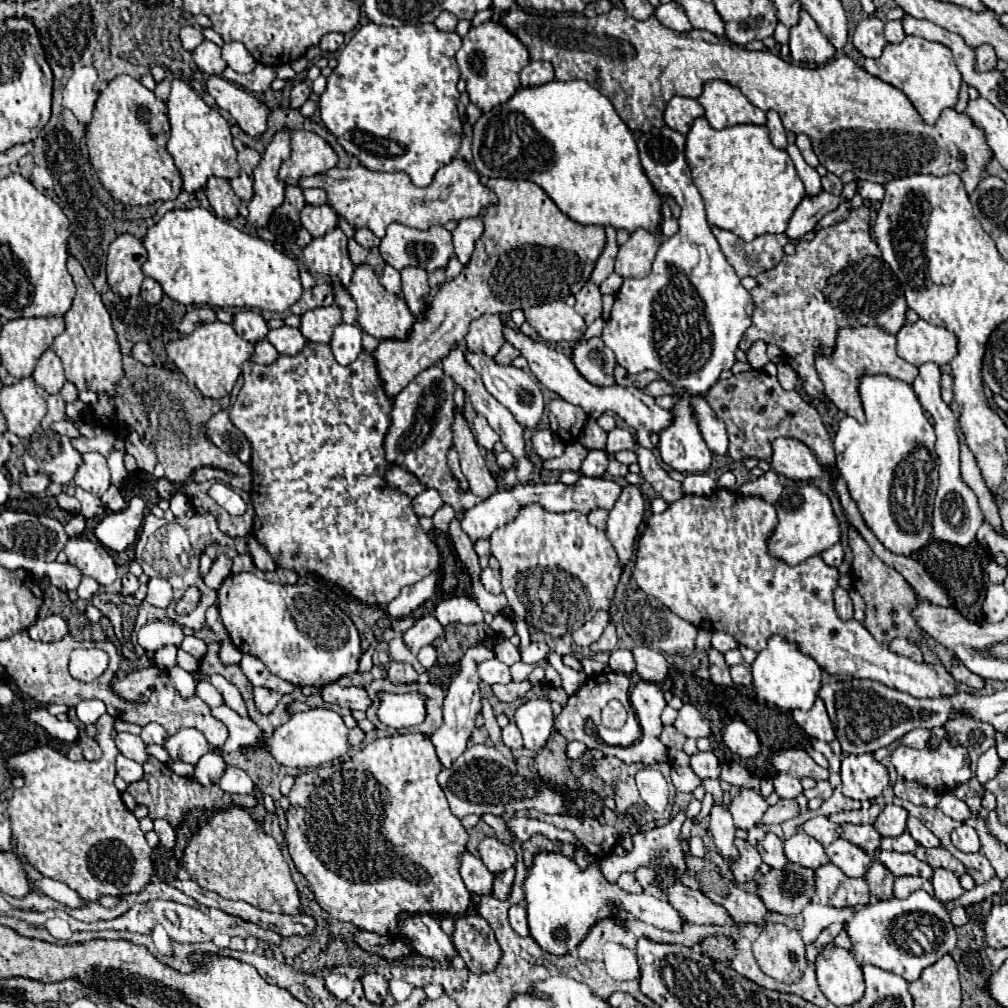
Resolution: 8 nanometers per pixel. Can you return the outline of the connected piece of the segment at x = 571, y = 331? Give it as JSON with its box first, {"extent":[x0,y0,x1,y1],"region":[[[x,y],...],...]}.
{"extent":[525,300,585,342],"region":[[[555,300],[549,304],[533,306],[525,312],[527,322],[539,332],[545,342],[577,342],[585,330],[585,320],[565,302]]]}

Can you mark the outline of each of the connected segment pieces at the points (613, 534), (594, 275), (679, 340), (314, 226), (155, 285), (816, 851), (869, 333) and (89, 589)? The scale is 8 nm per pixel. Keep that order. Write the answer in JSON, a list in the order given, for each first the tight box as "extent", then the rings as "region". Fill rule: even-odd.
[{"extent":[607,486,645,568],"region":[[[625,486],[615,508],[609,512],[607,518],[607,538],[613,544],[619,566],[625,568],[633,554],[633,544],[639,532],[639,524],[643,522],[645,514],[645,500],[639,492],[639,486]]]},{"extent":[591,228,617,284],"region":[[[605,228],[607,232],[607,242],[605,242],[605,248],[599,256],[599,260],[595,262],[595,268],[591,272],[591,282],[593,284],[601,284],[611,272],[613,272],[613,262],[615,262],[615,256],[617,256],[617,240],[615,240],[615,230],[613,228]]]},{"extent":[601,126,753,472],"region":[[[667,126],[653,128],[639,138],[637,146],[653,186],[661,194],[673,196],[683,212],[679,216],[679,232],[663,240],[653,260],[653,272],[641,280],[623,280],[601,340],[613,350],[623,368],[655,370],[661,374],[661,380],[673,386],[677,398],[671,408],[673,422],[657,434],[659,454],[677,472],[705,472],[711,466],[713,454],[699,432],[691,400],[705,396],[719,380],[719,374],[735,364],[739,340],[751,326],[753,302],[705,220],[701,194],[685,162],[685,136]]]},{"extent":[301,204,339,238],"region":[[[307,204],[303,210],[301,210],[301,224],[309,230],[309,234],[313,238],[323,238],[329,230],[337,228],[339,220],[337,220],[337,214],[333,212],[331,206],[311,206]]]},{"extent":[141,278,163,304],"region":[[[145,278],[141,284],[141,298],[145,298],[145,302],[149,302],[149,304],[161,302],[163,290],[161,290],[159,282],[155,282],[153,278]]]},{"extent":[785,832,829,870],"region":[[[797,832],[795,836],[785,840],[785,854],[789,862],[801,864],[813,870],[829,862],[823,844],[819,844],[815,838],[807,836],[805,832]]]},{"extent":[815,326,917,422],"region":[[[869,326],[841,328],[833,354],[829,358],[819,356],[815,366],[817,366],[819,378],[825,384],[827,398],[841,412],[845,412],[847,416],[857,418],[859,422],[865,420],[861,398],[859,398],[859,380],[865,374],[885,374],[889,378],[897,378],[897,380],[903,380],[907,384],[913,384],[913,378],[917,378],[917,368],[913,364],[905,362],[897,354],[897,350],[895,350],[895,336],[887,334],[883,328],[877,328],[877,326],[873,326],[873,328],[869,328]]]},{"extent":[77,578,99,600],"region":[[[83,578],[81,584],[79,584],[79,588],[77,588],[77,594],[79,594],[79,598],[89,600],[91,596],[97,594],[97,590],[99,590],[99,584],[93,578]]]}]

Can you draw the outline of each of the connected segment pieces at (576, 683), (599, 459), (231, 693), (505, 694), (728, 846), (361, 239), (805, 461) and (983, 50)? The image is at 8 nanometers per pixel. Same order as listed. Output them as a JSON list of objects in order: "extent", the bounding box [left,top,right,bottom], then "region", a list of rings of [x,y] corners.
[{"extent":[547,650,587,696],"region":[[[551,650],[551,654],[549,654],[547,660],[549,660],[549,664],[559,672],[559,676],[561,676],[561,680],[563,680],[563,688],[565,688],[565,692],[567,692],[569,696],[575,694],[575,692],[585,684],[585,680],[587,680],[585,672],[579,672],[579,670],[573,670],[573,668],[565,666],[565,664],[561,662],[561,656],[559,656],[557,652]]]},{"extent":[581,450,609,478],"region":[[[593,450],[587,454],[587,458],[583,460],[581,464],[581,474],[585,476],[591,476],[591,478],[599,478],[599,476],[605,476],[605,470],[607,470],[607,462],[609,462],[609,456],[607,452],[601,452],[601,450]]]},{"extent":[211,674,247,716],"region":[[[213,674],[211,678],[213,678],[211,684],[219,690],[219,694],[223,696],[223,702],[225,702],[231,710],[235,710],[237,714],[247,716],[247,708],[245,708],[245,702],[243,702],[239,690],[237,690],[231,682],[227,682],[223,676],[219,676],[219,674]]]},{"extent":[493,680,531,702],"region":[[[529,680],[527,682],[519,682],[519,684],[515,684],[515,682],[509,682],[509,684],[495,684],[493,686],[493,694],[497,696],[497,700],[501,700],[501,702],[515,702],[517,698],[521,698],[521,696],[525,696],[527,692],[529,692],[529,688],[531,688],[531,684],[529,684]]]},{"extent":[709,804,739,862],"region":[[[715,804],[711,810],[711,816],[709,816],[709,828],[713,834],[715,850],[723,856],[723,860],[731,862],[731,860],[739,858],[737,848],[733,844],[735,842],[735,826],[733,826],[731,814]]]},{"extent":[355,228,379,248],"region":[[[359,228],[359,230],[355,230],[355,240],[363,246],[363,248],[373,248],[373,246],[379,246],[379,238],[373,234],[373,232],[369,232],[367,228]]]},{"extent":[771,438,823,482],"region":[[[777,438],[773,442],[771,466],[777,474],[797,482],[809,482],[823,476],[823,470],[813,452],[795,438]]]},{"extent":[975,44,997,72],"region":[[[983,44],[975,50],[975,70],[977,72],[987,72],[987,70],[995,70],[997,66],[997,56],[995,50],[989,44]]]}]

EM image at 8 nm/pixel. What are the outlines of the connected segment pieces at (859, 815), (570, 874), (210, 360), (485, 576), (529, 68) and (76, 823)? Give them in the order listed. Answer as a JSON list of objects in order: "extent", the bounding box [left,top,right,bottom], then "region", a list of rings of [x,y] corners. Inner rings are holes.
[{"extent":[829,805,878,824],"region":[[[871,805],[869,809],[858,809],[835,813],[829,816],[829,820],[836,824],[873,824],[878,816],[878,805]]]},{"extent":[523,852,685,956],"region":[[[559,852],[535,856],[523,890],[527,898],[529,934],[545,952],[555,956],[565,956],[569,950],[577,948],[579,942],[587,936],[589,928],[595,924],[595,914],[605,906],[615,906],[619,912],[629,912],[641,922],[667,932],[681,932],[685,926],[685,918],[665,898],[657,898],[653,894],[627,894],[617,884],[609,884],[599,866],[579,870],[573,860]]]},{"extent":[167,320,253,400],"region":[[[217,320],[213,324],[201,324],[193,334],[167,344],[167,356],[187,376],[187,380],[199,388],[203,396],[217,400],[233,390],[243,362],[253,356],[253,344],[237,336],[231,324]]]},{"extent":[479,568,501,594],"region":[[[485,568],[485,570],[481,570],[479,578],[481,578],[481,584],[485,586],[487,592],[491,592],[491,594],[501,594],[501,572],[499,572],[499,570]]]},{"extent":[521,62,555,86],"region":[[[529,62],[521,70],[521,86],[543,86],[545,82],[555,80],[553,66],[549,62]]]},{"extent":[7,714,153,902],"region":[[[109,714],[97,720],[97,728],[99,728],[97,740],[101,742],[101,750],[103,750],[103,756],[97,762],[72,761],[51,746],[39,746],[7,758],[7,766],[19,772],[25,780],[25,786],[15,790],[9,802],[9,822],[11,822],[15,852],[23,856],[45,878],[67,884],[83,900],[89,902],[99,900],[99,896],[103,894],[123,898],[125,894],[141,892],[153,876],[151,848],[145,840],[145,834],[139,828],[139,820],[125,808],[121,794],[113,782],[115,758],[119,754],[111,738],[113,722],[115,718]]]}]

